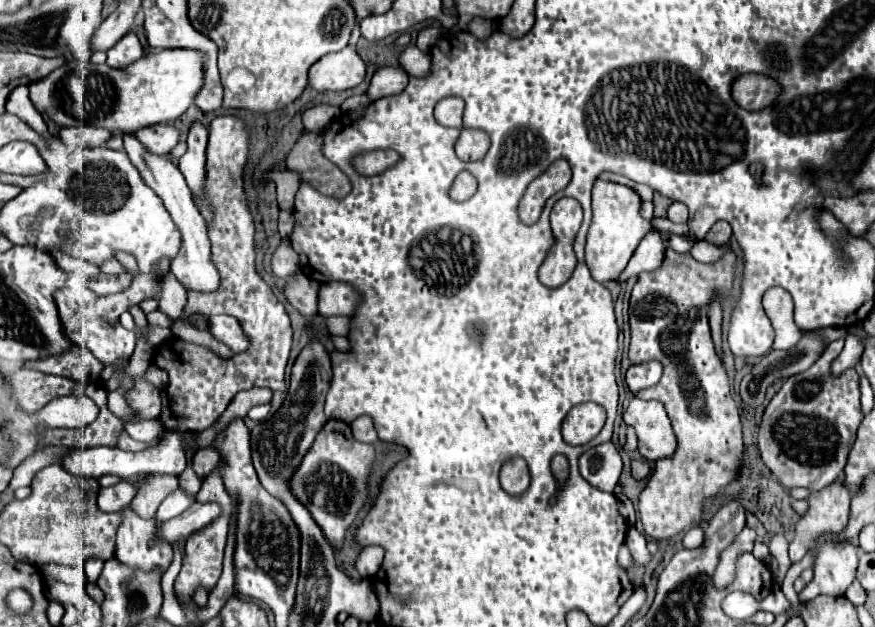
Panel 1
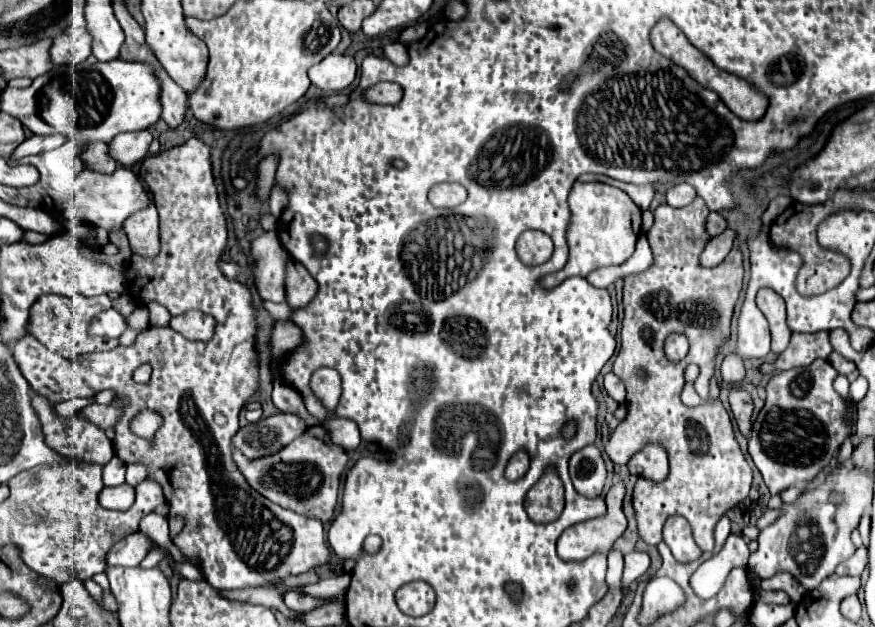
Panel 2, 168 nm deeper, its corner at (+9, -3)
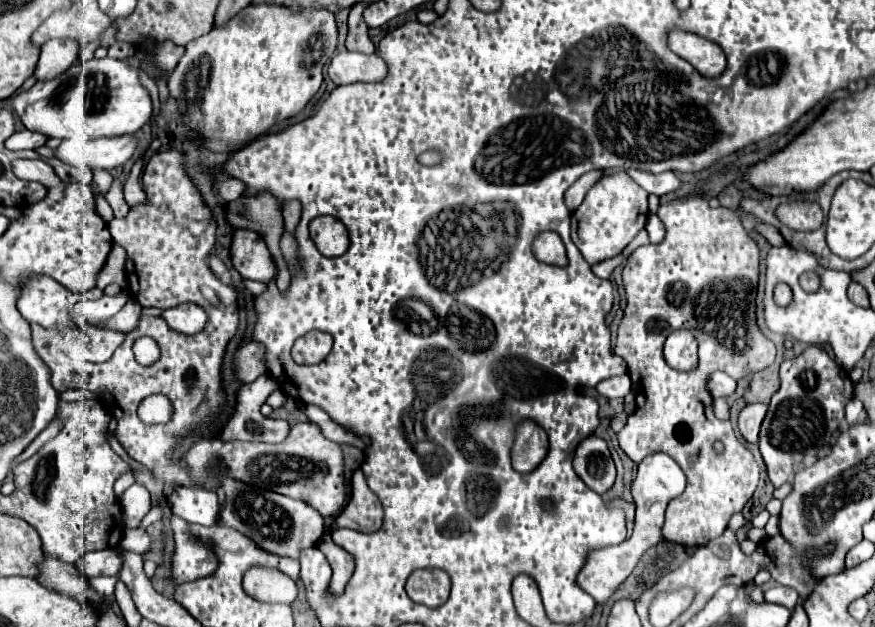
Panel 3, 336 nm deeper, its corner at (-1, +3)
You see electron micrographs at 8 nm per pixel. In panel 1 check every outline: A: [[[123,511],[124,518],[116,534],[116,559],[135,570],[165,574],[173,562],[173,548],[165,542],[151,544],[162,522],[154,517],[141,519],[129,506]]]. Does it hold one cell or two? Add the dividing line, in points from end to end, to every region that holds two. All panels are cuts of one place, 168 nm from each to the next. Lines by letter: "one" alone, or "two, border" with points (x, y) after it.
A: one

